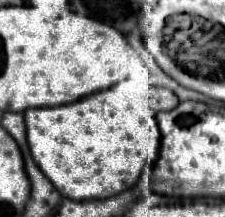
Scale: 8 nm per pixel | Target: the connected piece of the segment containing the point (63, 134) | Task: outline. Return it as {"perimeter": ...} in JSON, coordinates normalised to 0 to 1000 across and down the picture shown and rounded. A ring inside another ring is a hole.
{"perimeter":[[[653,226],[640,244],[658,253],[596,244],[578,263],[569,346],[524,392],[311,484],[107,521],[133,705],[284,908],[329,926],[507,908],[587,871],[622,806],[649,806],[649,770],[693,742],[711,687],[693,530],[773,502],[796,456],[764,419],[729,419],[702,382],[729,332]],[[773,447],[782,484],[764,493]]]}

